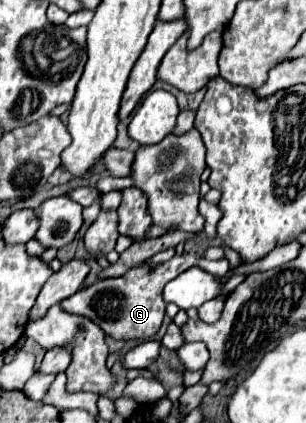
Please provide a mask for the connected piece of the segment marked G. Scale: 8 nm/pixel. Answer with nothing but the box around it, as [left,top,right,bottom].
[60,252,224,342]

